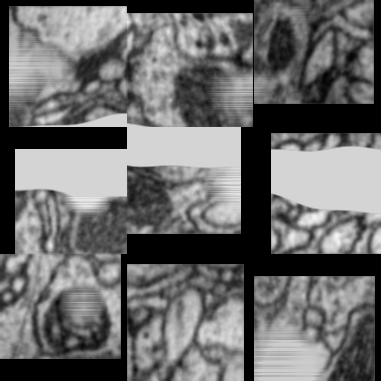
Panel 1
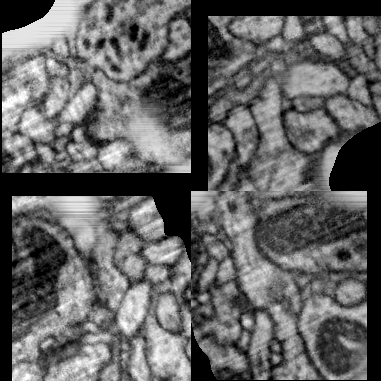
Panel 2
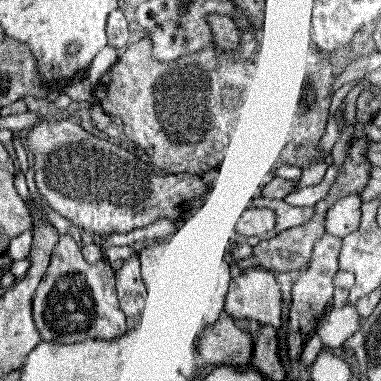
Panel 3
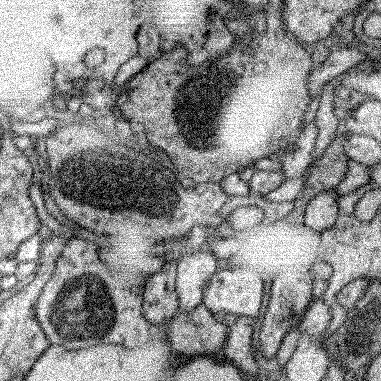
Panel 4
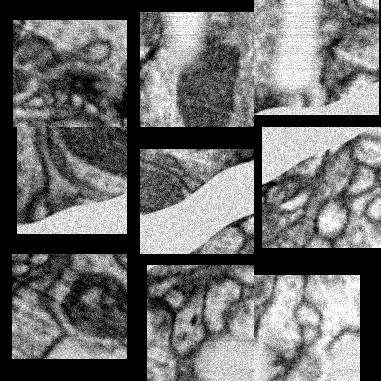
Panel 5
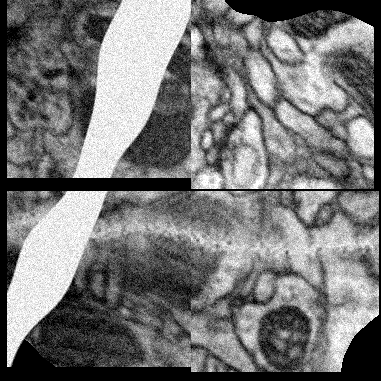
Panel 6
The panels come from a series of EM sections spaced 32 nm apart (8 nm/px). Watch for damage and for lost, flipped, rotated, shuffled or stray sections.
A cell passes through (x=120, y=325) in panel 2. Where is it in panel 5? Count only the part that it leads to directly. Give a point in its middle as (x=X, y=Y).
(x=332, y=219)

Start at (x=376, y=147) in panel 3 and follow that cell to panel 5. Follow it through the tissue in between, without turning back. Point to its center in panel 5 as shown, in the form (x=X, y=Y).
(x=367, y=152)

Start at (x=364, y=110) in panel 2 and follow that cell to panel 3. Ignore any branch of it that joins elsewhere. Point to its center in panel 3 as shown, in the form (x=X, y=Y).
(x=266, y=358)

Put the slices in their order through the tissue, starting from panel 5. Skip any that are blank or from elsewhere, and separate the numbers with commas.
5, 4, 3, 1, 6, 2

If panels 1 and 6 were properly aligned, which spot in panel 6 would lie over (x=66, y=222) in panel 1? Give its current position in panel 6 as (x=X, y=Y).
(x=158, y=302)

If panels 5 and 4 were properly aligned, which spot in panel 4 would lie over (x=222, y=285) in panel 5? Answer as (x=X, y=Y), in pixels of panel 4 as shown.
(x=196, y=256)

